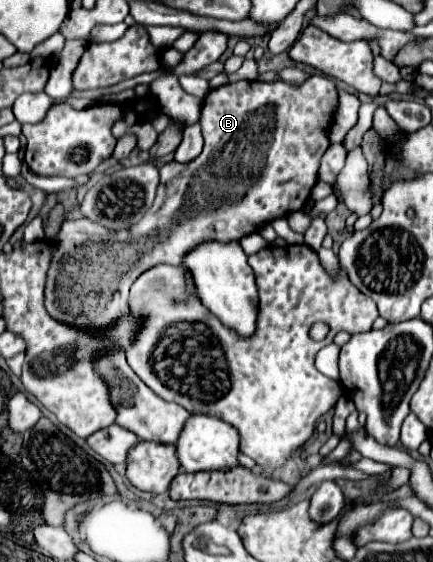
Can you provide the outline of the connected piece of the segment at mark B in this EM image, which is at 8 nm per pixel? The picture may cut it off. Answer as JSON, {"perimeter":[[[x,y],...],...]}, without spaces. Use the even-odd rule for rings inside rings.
{"perimeter":[[[323,75],[309,77],[301,87],[291,87],[283,81],[239,81],[209,91],[201,109],[201,129],[205,137],[201,155],[185,165],[171,161],[159,169],[161,183],[155,203],[139,223],[121,231],[111,231],[87,217],[67,219],[61,225],[59,233],[52,239],[57,251],[53,253],[47,272],[44,290],[46,311],[59,323],[77,329],[85,325],[81,331],[95,335],[101,327],[113,325],[117,317],[127,313],[129,287],[145,269],[151,269],[151,265],[181,265],[181,259],[189,247],[195,247],[201,239],[239,241],[249,233],[261,231],[273,219],[287,217],[303,209],[311,195],[311,187],[317,181],[319,159],[329,147],[327,129],[335,101],[335,83]],[[167,185],[173,185],[173,197]],[[165,199],[167,215],[163,211]]]}

